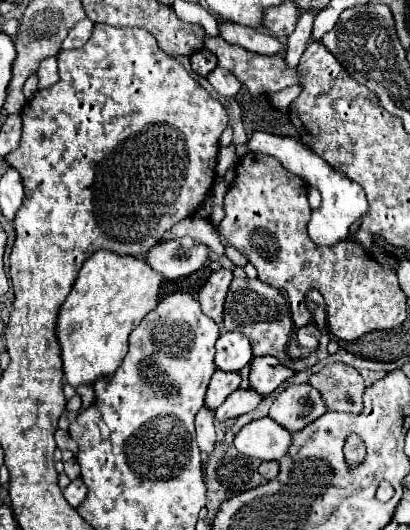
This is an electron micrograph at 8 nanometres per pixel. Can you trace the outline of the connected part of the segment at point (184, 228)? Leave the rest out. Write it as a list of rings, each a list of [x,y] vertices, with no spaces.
[[[197,213],[191,215],[189,219],[183,219],[183,221],[175,223],[171,227],[171,235],[173,237],[195,237],[195,239],[207,243],[215,255],[219,255],[219,257],[225,255],[225,247],[221,245],[221,241],[213,239],[213,227],[209,225],[207,219],[203,219]]]

